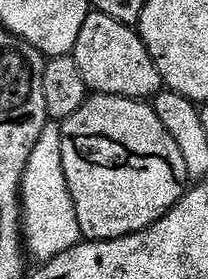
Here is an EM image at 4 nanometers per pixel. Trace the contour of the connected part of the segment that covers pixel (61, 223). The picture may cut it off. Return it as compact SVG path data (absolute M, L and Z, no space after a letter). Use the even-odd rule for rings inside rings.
M50 123L42 131L34 151L24 168L20 184L22 210L22 240L29 258L36 263L53 261L58 255L81 244L78 215L74 211L74 199L66 183L66 171L62 171L62 135L60 125Z

